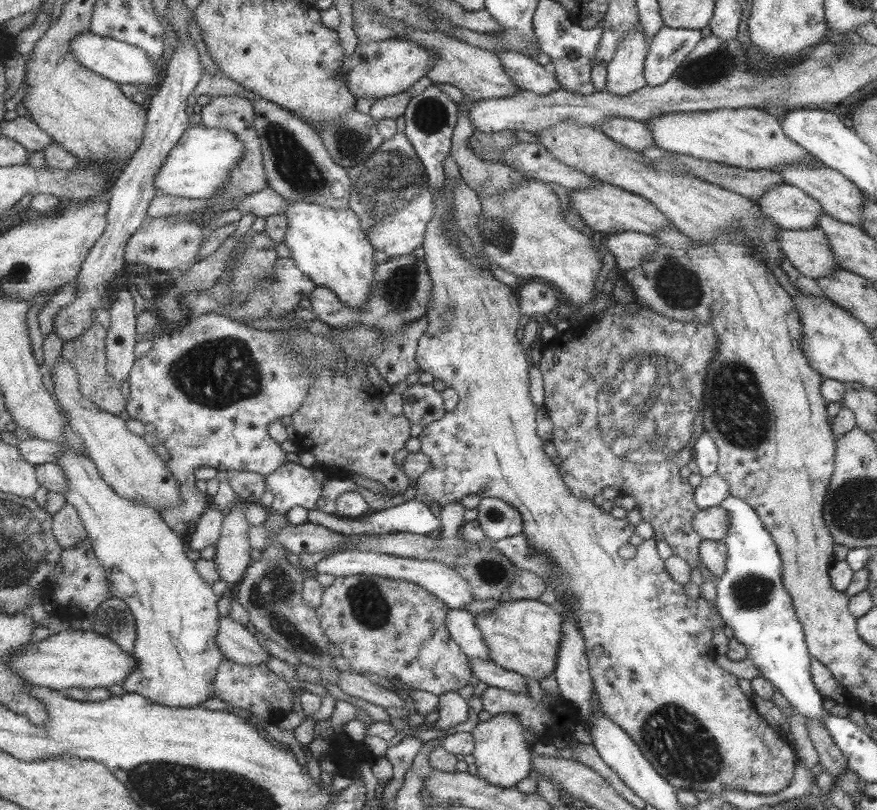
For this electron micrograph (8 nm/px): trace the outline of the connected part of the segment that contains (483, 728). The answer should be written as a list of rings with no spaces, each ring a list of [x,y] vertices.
[[[503,713],[492,716],[484,722],[478,721],[470,733],[474,744],[471,755],[474,758],[479,778],[499,788],[512,788],[523,779],[528,778],[529,773],[533,770],[530,762],[532,745],[525,739],[525,735],[528,734],[527,728],[519,722],[517,716],[513,713]]]

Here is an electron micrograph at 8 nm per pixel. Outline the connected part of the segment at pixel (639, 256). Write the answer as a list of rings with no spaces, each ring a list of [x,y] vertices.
[[[611,231],[602,241],[605,250],[616,261],[616,268],[619,268],[620,272],[639,266],[646,254],[650,254],[659,246],[650,234],[635,231]]]

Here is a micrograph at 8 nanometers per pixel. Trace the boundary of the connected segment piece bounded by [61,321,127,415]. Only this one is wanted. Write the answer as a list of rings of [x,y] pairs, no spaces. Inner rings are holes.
[[[95,321],[86,331],[83,331],[81,336],[63,342],[61,353],[68,362],[76,366],[82,395],[98,405],[98,408],[103,411],[119,415],[127,410],[127,398],[121,392],[122,382],[118,381],[108,369],[107,337],[108,330],[100,322]]]

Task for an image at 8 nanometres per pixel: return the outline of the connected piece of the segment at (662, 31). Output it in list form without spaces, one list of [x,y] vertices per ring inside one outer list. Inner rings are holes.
[[[663,25],[648,42],[643,62],[643,79],[647,86],[663,85],[675,68],[700,41],[700,30],[669,28]]]

